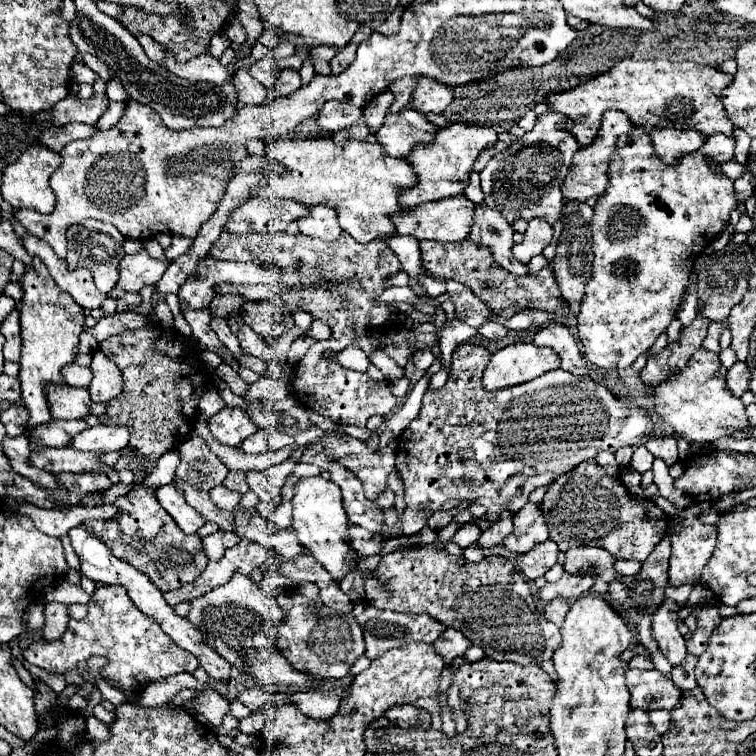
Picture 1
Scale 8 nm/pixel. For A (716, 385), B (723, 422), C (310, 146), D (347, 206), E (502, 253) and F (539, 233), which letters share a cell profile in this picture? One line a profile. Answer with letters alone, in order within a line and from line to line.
A B
C D
E
F

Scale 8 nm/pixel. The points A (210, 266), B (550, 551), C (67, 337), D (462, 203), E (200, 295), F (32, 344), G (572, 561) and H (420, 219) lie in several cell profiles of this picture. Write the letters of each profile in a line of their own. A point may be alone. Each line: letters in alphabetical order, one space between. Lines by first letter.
A E
B
C F
D H
G

